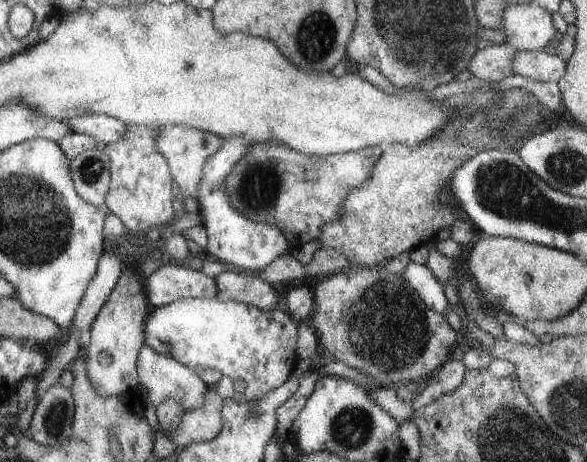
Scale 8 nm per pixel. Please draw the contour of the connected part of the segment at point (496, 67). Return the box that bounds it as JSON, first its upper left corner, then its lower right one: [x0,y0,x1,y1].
[467,43,517,84]

